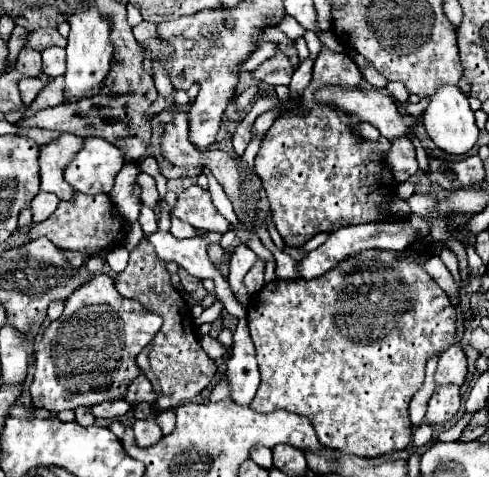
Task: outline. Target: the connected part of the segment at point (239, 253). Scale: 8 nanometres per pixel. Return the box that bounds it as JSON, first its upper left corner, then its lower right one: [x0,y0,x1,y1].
[227,243,257,299]

